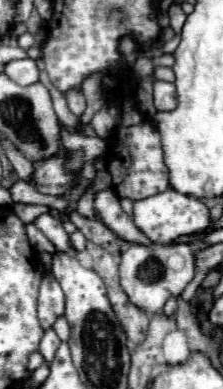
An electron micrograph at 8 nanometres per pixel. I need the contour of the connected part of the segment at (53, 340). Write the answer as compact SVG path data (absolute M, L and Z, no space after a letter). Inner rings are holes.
M49 328L49 330L45 332L45 336L43 336L41 344L39 344L39 354L43 356L43 360L45 360L47 364L51 364L51 362L53 362L53 356L55 356L55 352L57 352L59 344L61 344L61 340L59 340L59 338L57 338L57 334Z

